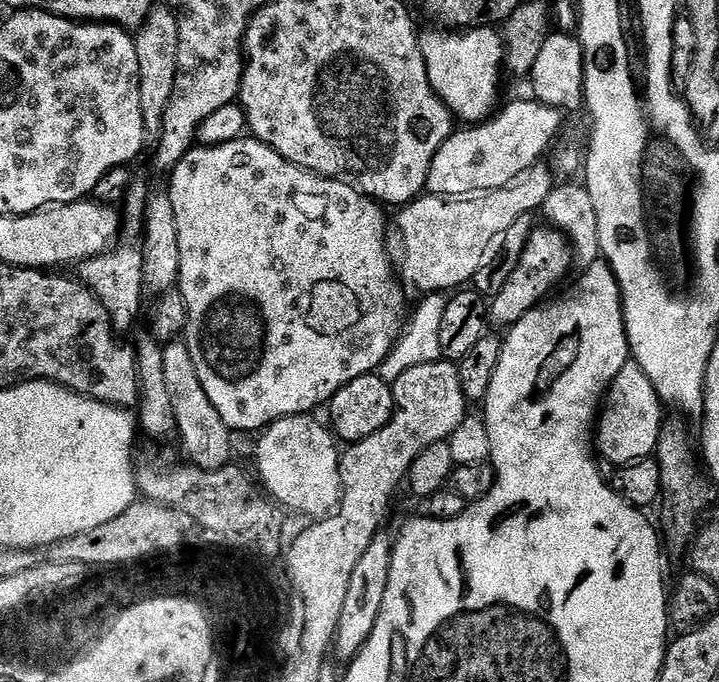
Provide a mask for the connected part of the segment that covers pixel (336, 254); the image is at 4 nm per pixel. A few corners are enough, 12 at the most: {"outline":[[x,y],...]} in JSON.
{"outline":[[261,140],[167,194],[182,336],[233,433],[404,331],[385,209]]}

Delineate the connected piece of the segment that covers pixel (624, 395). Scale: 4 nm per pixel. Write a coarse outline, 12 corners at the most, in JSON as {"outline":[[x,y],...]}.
{"outline":[[630,362],[594,429],[617,466],[647,460],[666,423],[654,382]]}

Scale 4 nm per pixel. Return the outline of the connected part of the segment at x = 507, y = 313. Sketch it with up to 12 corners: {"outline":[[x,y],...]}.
{"outline":[[534,228],[509,281],[489,303],[489,323],[511,327],[573,266],[572,245]]}

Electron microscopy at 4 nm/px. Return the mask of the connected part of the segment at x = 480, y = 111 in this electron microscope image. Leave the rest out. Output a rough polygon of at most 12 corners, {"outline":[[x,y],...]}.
{"outline":[[419,33],[430,86],[465,125],[497,111],[504,37]]}

